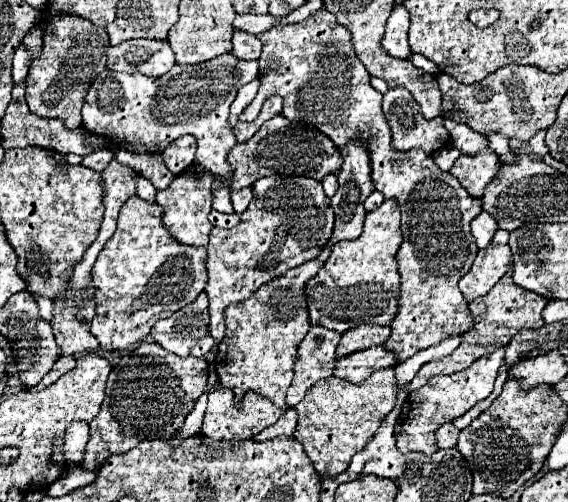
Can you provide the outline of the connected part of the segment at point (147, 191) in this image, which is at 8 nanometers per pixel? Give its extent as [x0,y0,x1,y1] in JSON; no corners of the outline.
[137,174,155,202]

